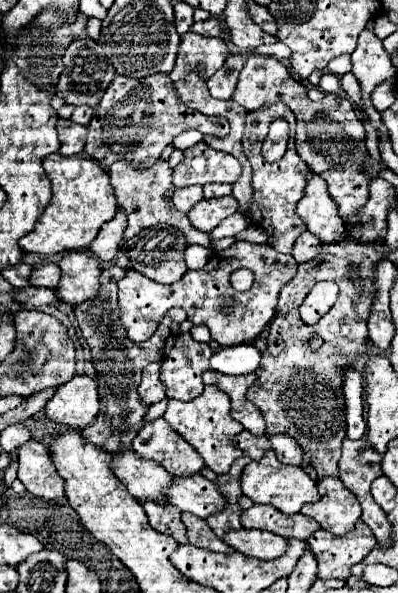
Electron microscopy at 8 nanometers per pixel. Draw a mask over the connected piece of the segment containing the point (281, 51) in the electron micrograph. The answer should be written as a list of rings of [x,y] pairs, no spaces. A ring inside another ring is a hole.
[[[276,42],[272,46],[258,46],[254,52],[256,54],[266,54],[266,56],[274,56],[276,60],[290,60],[290,56],[292,56],[290,48],[284,42]]]

